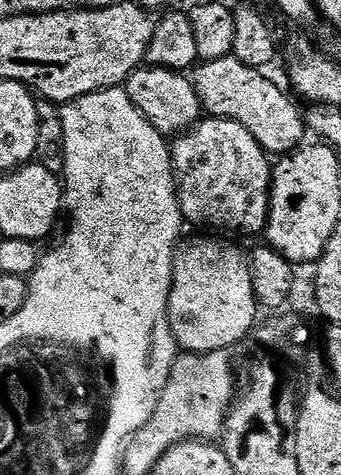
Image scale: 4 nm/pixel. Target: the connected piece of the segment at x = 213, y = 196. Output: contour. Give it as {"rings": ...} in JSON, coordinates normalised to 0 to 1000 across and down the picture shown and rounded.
{"rings":[[[610,244],[575,255],[566,269],[528,280],[499,303],[504,373],[516,377],[516,417],[528,453],[543,465],[578,472],[578,482],[625,480],[625,491],[707,488],[716,497],[771,491],[786,465],[786,400],[798,389],[801,347],[789,322],[774,318],[721,265],[692,253]]]}

